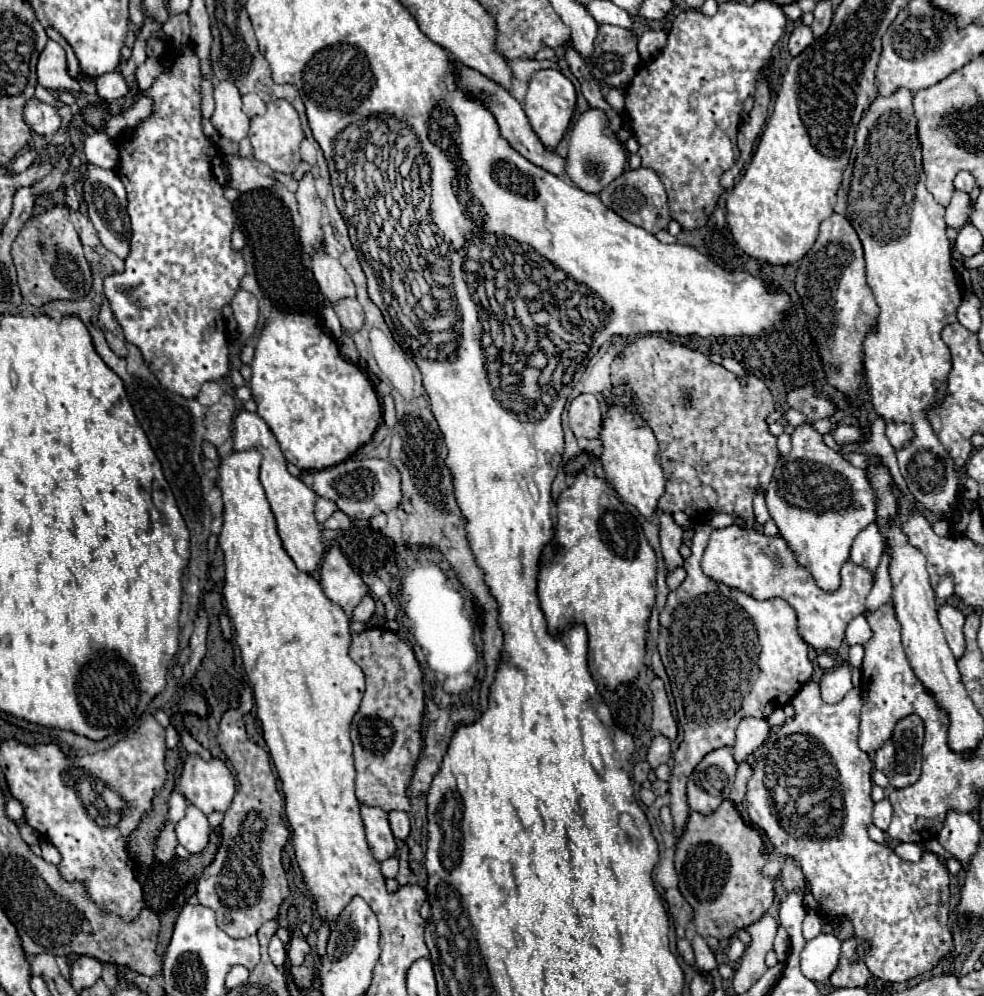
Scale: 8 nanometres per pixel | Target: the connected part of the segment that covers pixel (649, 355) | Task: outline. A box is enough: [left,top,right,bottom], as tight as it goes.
[614,335,780,527]

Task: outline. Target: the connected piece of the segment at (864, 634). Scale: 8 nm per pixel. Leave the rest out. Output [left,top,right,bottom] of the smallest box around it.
[846,615,870,645]

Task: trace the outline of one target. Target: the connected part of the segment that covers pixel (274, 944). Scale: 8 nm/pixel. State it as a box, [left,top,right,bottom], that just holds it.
[268,935,286,969]

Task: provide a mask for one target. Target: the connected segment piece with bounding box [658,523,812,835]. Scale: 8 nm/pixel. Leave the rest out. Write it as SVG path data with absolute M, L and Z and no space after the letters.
M708 523L696 525L696 535L692 539L692 555L684 561L686 579L684 583L670 591L668 603L660 613L660 639L658 649L662 655L662 663L666 667L672 695L676 701L678 721L684 729L684 741L680 743L678 751L672 755L674 767L670 777L670 809L674 817L676 835L682 833L686 817L688 817L688 803L686 803L686 781L694 767L714 749L732 747L736 737L736 727L744 717L758 717L766 719L774 709L784 707L794 693L810 679L812 663L808 659L808 645L798 633L798 619L794 609L780 597L774 599L754 599L752 595L732 589L728 585L716 583L706 577L700 569L702 553L708 545Z

